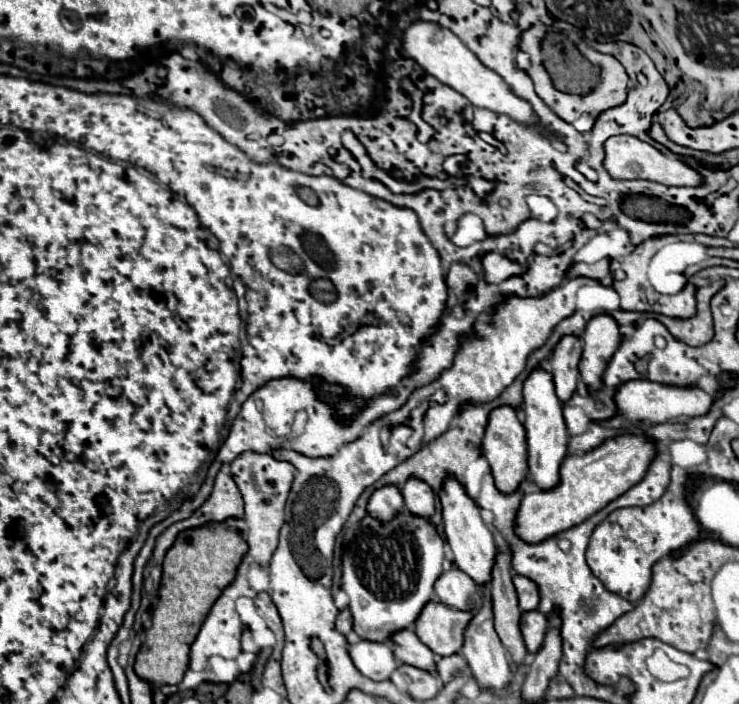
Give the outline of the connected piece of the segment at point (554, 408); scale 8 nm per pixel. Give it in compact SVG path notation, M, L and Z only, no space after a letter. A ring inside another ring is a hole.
M542 366L532 370L532 374L524 382L524 404L526 404L526 438L528 438L528 464L530 464L530 478L532 482L542 488L554 488L558 484L558 468L560 462L566 458L566 444L568 444L568 430L562 416L562 402L556 396L552 374L546 372Z

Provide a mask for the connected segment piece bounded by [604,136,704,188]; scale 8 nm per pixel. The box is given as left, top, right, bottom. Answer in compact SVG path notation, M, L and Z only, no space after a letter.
M612 136L606 142L606 160L604 160L604 168L610 172L612 178L642 178L642 180L654 180L666 186L702 186L704 178L690 168L688 164L684 164L678 158L670 158L666 154L662 154L660 150L656 150L654 146L650 146L648 142L638 140L636 136Z

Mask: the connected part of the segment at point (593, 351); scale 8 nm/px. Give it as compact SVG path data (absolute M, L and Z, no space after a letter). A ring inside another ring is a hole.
M598 314L594 316L584 334L584 352L580 360L580 376L582 382L588 386L588 390L598 390L602 388L602 372L620 346L620 328L616 326L616 320L610 314Z

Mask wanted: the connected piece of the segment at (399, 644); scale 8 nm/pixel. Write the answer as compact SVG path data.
M412 628L396 632L388 640L388 646L400 662L434 672L434 654L420 642L420 638L416 638L416 632Z

